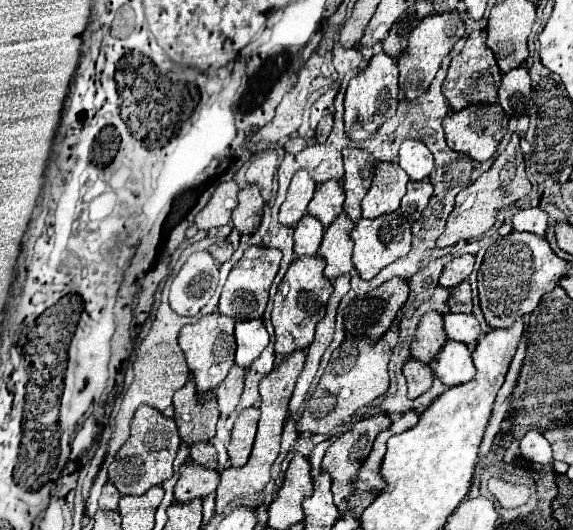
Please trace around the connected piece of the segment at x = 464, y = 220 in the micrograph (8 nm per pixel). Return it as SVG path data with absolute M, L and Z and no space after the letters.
M513 132L507 148L495 158L493 166L487 172L483 172L471 186L467 186L465 190L461 190L457 194L455 208L449 214L445 234L439 238L439 246L443 246L443 248L453 246L459 240L467 240L467 238L485 234L495 224L497 212L503 206L509 206L509 204L517 202L519 198L527 196L529 190L531 190L531 182L527 180L527 174L525 174L525 162L523 162L523 154L519 148L519 134Z

